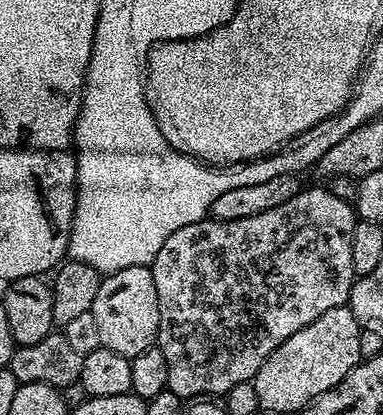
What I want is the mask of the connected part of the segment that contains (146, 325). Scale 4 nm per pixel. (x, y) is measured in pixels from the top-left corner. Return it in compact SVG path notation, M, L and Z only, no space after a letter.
M144 266L109 272L96 293L96 301L92 301L90 312L96 317L102 346L112 349L112 353L120 353L131 360L144 353L144 349L155 346L160 309L153 270Z

